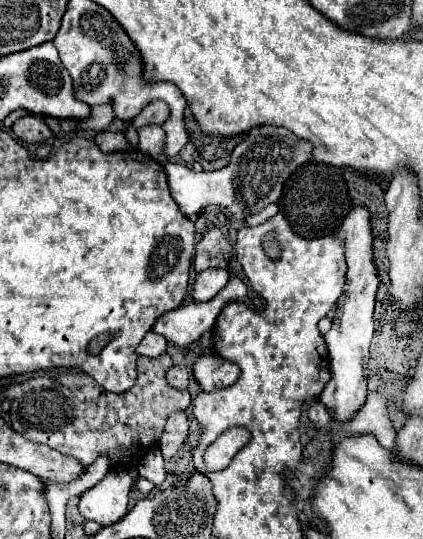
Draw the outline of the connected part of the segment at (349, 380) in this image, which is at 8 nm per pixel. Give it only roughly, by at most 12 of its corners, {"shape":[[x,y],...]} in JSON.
{"shape":[[365,205],[339,227],[347,281],[323,335],[337,421],[365,403],[379,271]]}

